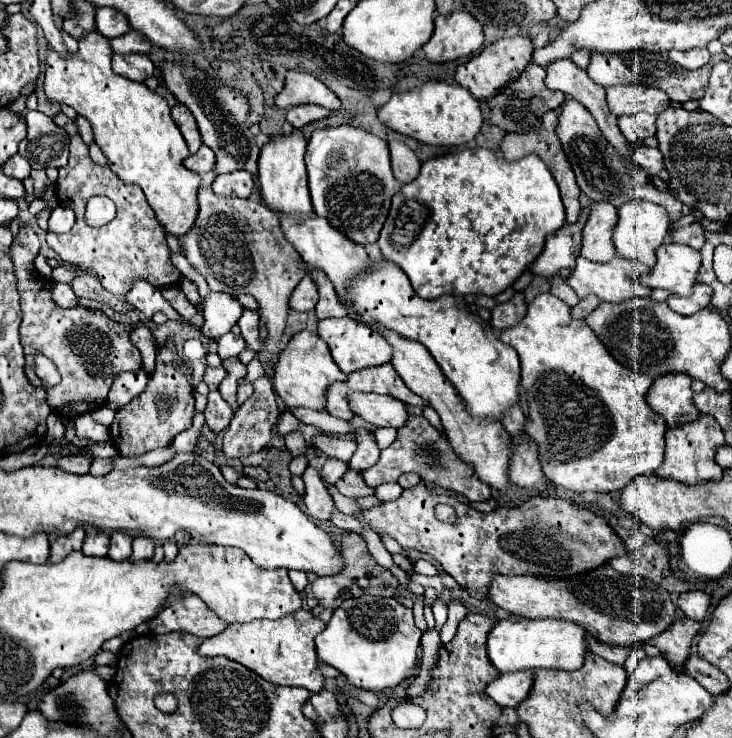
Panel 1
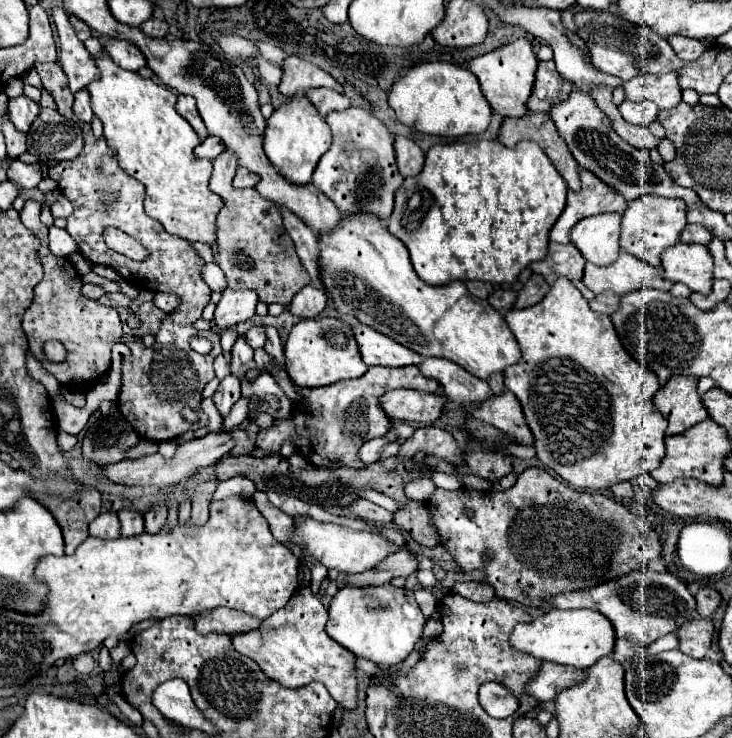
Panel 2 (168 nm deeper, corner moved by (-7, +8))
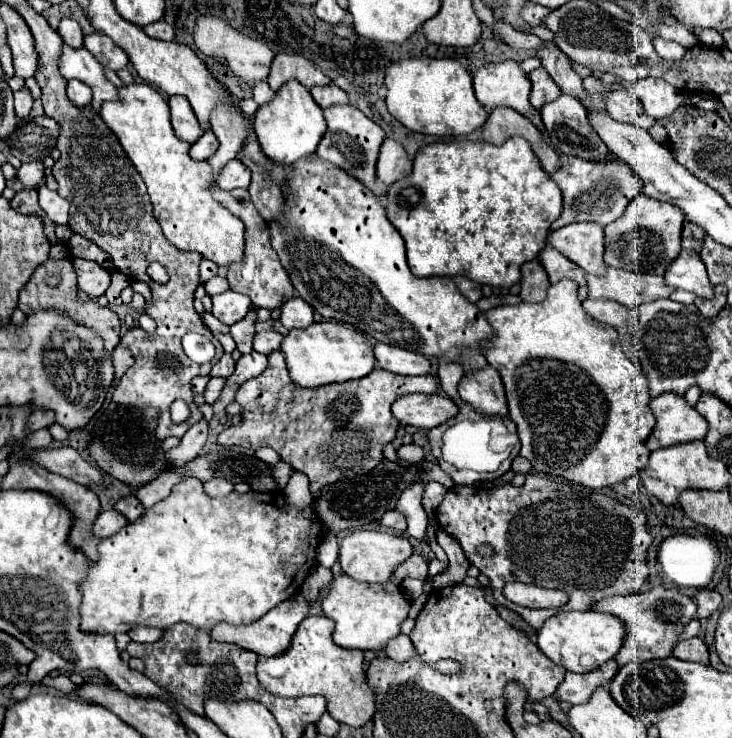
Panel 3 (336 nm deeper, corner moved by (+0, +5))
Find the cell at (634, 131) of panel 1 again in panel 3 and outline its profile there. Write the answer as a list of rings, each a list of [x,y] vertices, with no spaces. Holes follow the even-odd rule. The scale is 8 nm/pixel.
[[[617,88],[605,94],[605,108],[617,122],[633,122],[639,114],[643,114],[641,102],[627,88]]]

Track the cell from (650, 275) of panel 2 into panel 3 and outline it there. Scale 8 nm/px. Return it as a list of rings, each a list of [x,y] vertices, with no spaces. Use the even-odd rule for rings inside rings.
[[[607,268],[605,276],[587,274],[589,298],[593,300],[613,300],[629,308],[637,308],[645,302],[655,302],[659,298],[669,298],[673,288],[669,288],[663,276],[655,274],[633,274],[629,270]]]

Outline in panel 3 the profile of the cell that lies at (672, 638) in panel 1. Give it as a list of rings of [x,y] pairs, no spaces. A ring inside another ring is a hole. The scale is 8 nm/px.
[[[689,638],[689,640],[681,640],[675,650],[673,650],[673,656],[677,656],[679,660],[687,660],[687,662],[699,662],[699,664],[705,664],[709,666],[709,660],[707,660],[707,646],[701,638]]]

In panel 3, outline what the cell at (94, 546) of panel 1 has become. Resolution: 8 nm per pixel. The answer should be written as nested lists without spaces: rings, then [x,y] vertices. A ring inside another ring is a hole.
[[[107,510],[107,512],[101,512],[99,518],[95,520],[95,526],[93,526],[93,532],[101,538],[107,538],[107,536],[113,536],[117,534],[123,526],[127,526],[129,522],[123,518],[123,514],[119,514],[117,510]]]

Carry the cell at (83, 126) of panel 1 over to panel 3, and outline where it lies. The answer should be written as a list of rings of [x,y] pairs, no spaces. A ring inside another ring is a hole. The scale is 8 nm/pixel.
[[[69,80],[67,82],[67,96],[77,106],[85,106],[85,104],[91,102],[91,90],[89,90],[89,86],[81,84],[79,80]]]

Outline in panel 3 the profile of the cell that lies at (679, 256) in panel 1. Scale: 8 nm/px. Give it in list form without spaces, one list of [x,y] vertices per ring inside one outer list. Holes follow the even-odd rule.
[[[681,250],[677,262],[673,262],[673,266],[669,266],[669,270],[665,272],[665,282],[671,288],[693,292],[699,298],[713,298],[713,284],[709,282],[705,264],[693,250]]]

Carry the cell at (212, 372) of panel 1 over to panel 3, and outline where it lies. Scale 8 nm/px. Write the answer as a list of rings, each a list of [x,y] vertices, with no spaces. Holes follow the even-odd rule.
[[[223,354],[221,360],[213,366],[211,376],[225,376],[225,378],[229,378],[229,376],[233,374],[233,370],[235,370],[235,360],[233,360],[233,356],[231,356],[231,354]]]

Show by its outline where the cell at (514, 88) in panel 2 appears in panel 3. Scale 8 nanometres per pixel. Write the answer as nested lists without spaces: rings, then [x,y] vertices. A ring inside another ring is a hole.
[[[507,60],[479,68],[473,74],[473,86],[477,100],[487,110],[493,110],[495,106],[513,108],[529,118],[537,128],[545,130],[539,112],[529,104],[531,82],[517,62]]]

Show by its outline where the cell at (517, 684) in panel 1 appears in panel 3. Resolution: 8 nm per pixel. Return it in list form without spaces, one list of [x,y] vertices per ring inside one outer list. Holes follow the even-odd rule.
[[[609,660],[609,662],[605,662],[605,666],[601,666],[593,672],[587,672],[587,674],[567,672],[565,680],[557,688],[555,696],[569,704],[585,704],[597,688],[601,688],[613,680],[617,670],[619,670],[617,662]]]

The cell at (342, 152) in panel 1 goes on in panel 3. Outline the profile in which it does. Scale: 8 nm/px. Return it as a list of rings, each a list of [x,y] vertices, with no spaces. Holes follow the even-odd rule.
[[[351,104],[329,106],[325,110],[325,120],[327,120],[327,132],[317,146],[317,156],[341,166],[343,170],[347,170],[349,174],[359,178],[365,186],[369,186],[369,190],[373,190],[377,196],[381,196],[385,192],[385,186],[381,186],[375,178],[375,164],[377,164],[379,146],[385,138],[385,132],[373,120],[369,120],[359,108],[355,108]]]

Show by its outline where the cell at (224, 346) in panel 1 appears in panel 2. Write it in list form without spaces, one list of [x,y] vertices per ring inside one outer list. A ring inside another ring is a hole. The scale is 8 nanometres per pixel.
[[[254,325],[254,327],[250,327],[250,329],[244,333],[244,339],[246,339],[246,343],[248,343],[250,347],[254,347],[254,349],[262,347],[264,341],[266,341],[264,327],[262,327],[262,325]]]

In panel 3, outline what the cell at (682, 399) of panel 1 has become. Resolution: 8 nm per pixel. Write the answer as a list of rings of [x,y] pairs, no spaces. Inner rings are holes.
[[[661,394],[661,398],[651,400],[649,408],[657,420],[651,436],[647,438],[649,450],[697,442],[707,434],[705,418],[701,418],[701,414],[697,414],[683,396],[677,398],[677,394]]]

